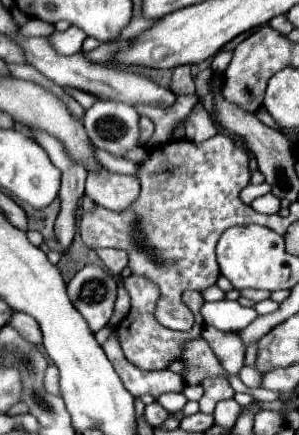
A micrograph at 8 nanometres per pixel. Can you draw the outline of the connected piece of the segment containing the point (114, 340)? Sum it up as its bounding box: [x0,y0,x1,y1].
[101,328,185,398]

